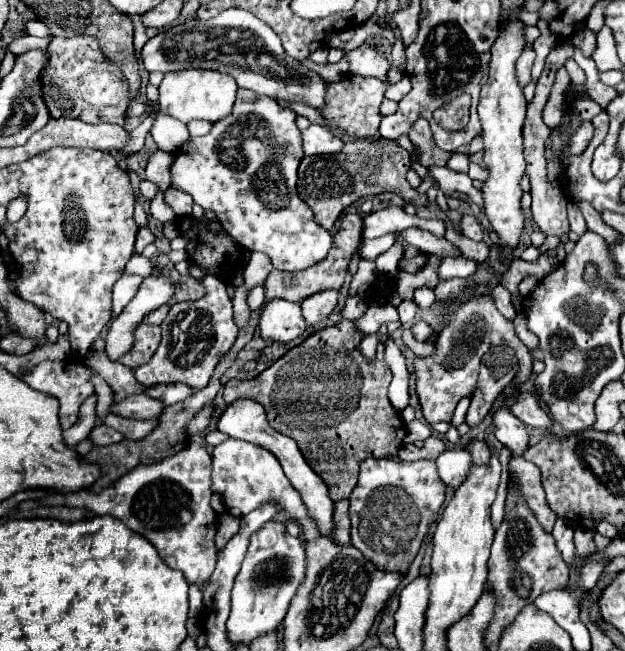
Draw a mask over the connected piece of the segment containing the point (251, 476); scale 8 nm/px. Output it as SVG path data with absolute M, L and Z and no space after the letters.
M228 439L220 445L216 445L216 449L212 451L212 491L222 495L226 511L234 517L244 517L248 515L252 509L260 507L266 501L278 501L284 511L286 517L296 519L302 529L304 529L304 539L316 539L320 537L316 523L308 517L306 505L302 503L298 491L294 491L290 487L288 477L282 471L282 465L278 463L278 459L264 447L254 445L254 443L246 443L240 439Z

